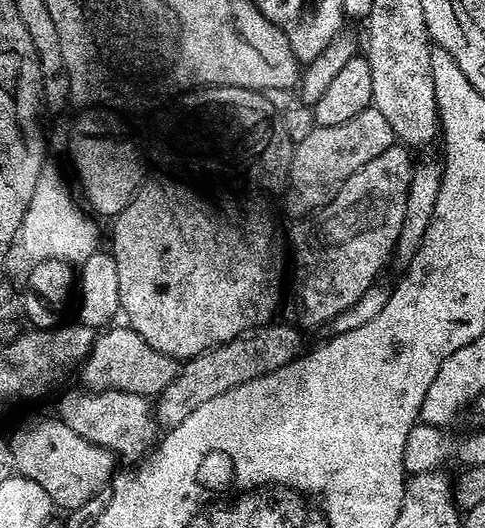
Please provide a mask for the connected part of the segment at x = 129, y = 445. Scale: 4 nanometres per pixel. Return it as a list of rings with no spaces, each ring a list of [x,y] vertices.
[[[122,390],[79,391],[66,393],[60,400],[58,412],[58,419],[66,426],[70,426],[74,434],[97,444],[99,448],[105,448],[117,461],[140,462],[153,451],[158,440],[158,421],[149,397],[126,394]]]

